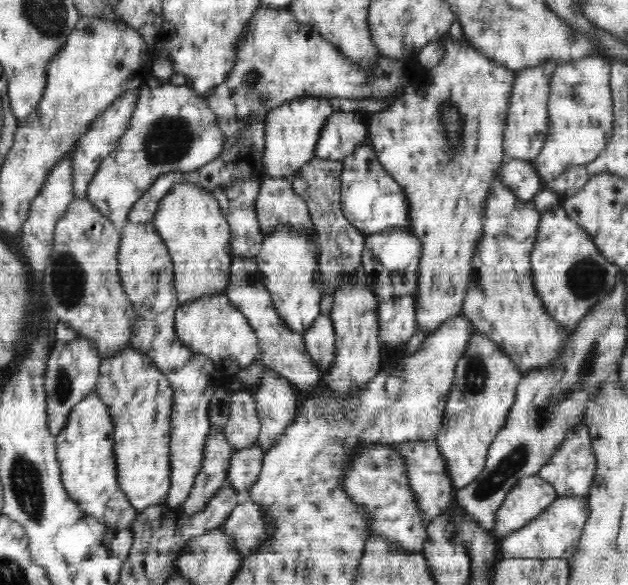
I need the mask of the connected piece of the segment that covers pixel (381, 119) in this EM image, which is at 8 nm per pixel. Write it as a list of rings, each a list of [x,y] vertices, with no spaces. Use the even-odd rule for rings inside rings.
[[[445,38],[442,44],[444,46],[444,55],[440,63],[432,69],[419,71],[419,74],[414,76],[412,82],[405,88],[404,93],[390,107],[381,112],[374,112],[374,116],[369,121],[366,121],[369,134],[368,145],[375,151],[380,164],[384,166],[386,172],[403,188],[403,192],[406,193],[406,198],[408,198],[410,209],[408,209],[406,229],[416,234],[416,237],[420,238],[420,242],[422,242],[423,253],[418,269],[418,295],[415,296],[416,330],[424,331],[426,335],[434,333],[447,319],[462,315],[464,298],[467,295],[468,278],[471,275],[471,264],[477,253],[477,245],[480,237],[482,237],[482,229],[484,229],[484,203],[486,203],[486,197],[489,195],[494,175],[496,175],[499,167],[505,161],[504,133],[512,97],[512,85],[514,85],[514,77],[516,77],[515,70],[510,70],[502,66],[502,64],[486,58],[480,50],[474,48],[466,39],[458,42]],[[442,107],[457,109],[460,118],[462,118],[462,139],[460,139],[460,145],[456,145],[456,147],[453,143],[449,143],[447,130],[443,125],[442,110],[440,110]]]

